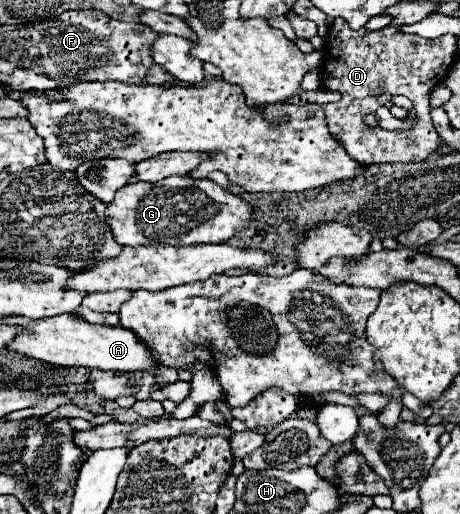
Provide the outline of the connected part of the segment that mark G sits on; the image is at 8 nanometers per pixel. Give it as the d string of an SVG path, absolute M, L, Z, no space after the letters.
M167 177L157 183L135 181L115 193L107 217L119 245L195 245L225 243L255 219L255 209L239 195L229 193L211 179Z

